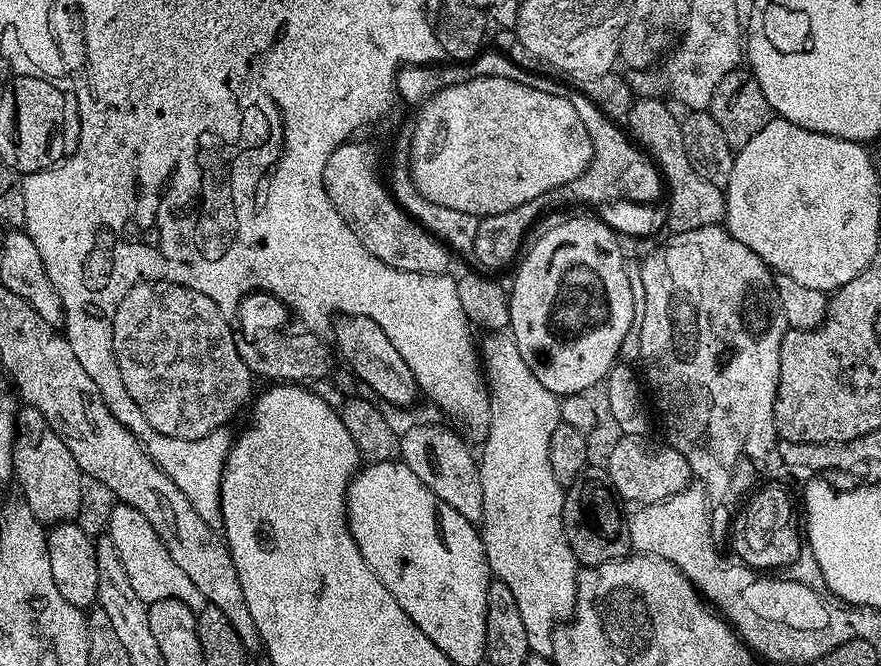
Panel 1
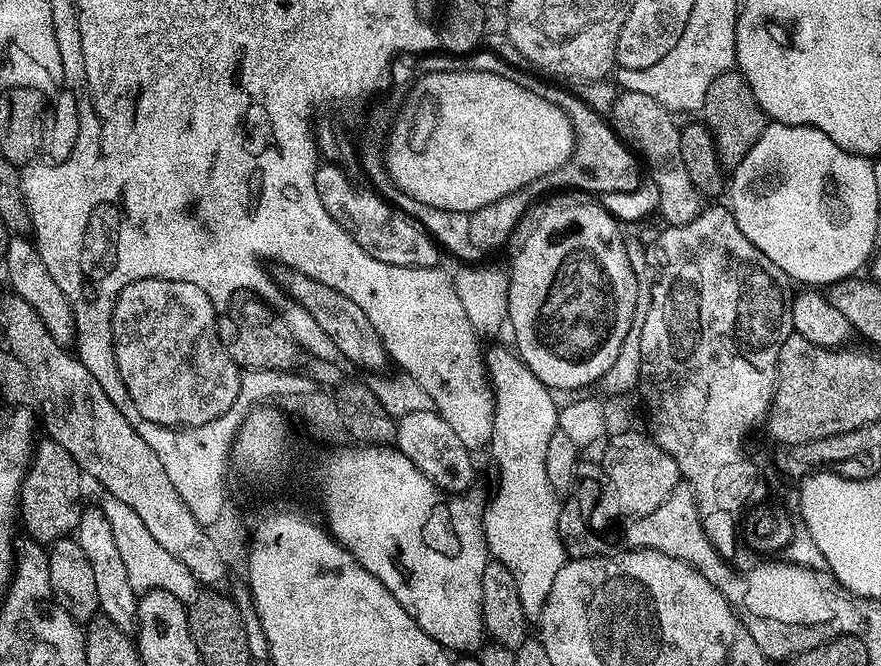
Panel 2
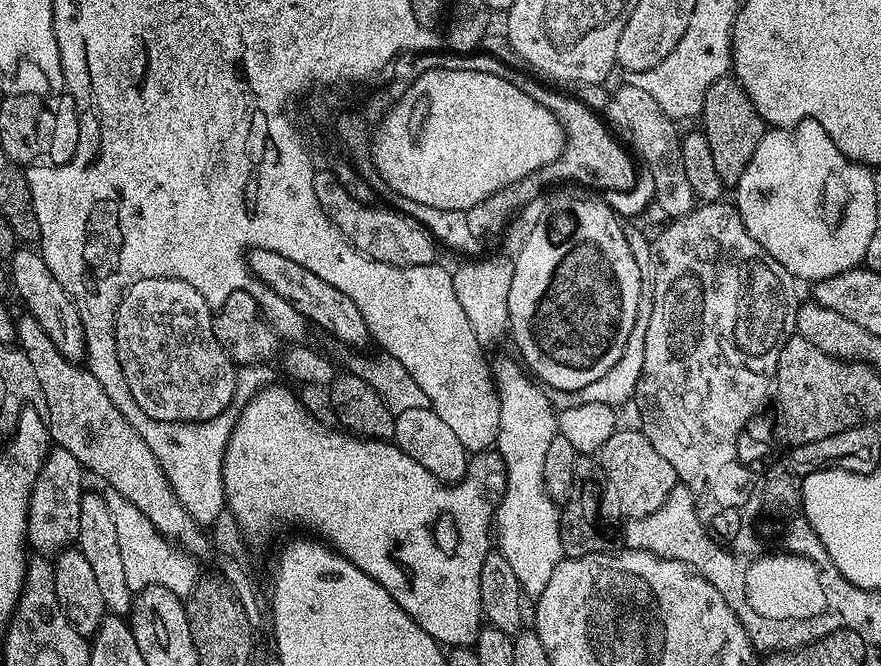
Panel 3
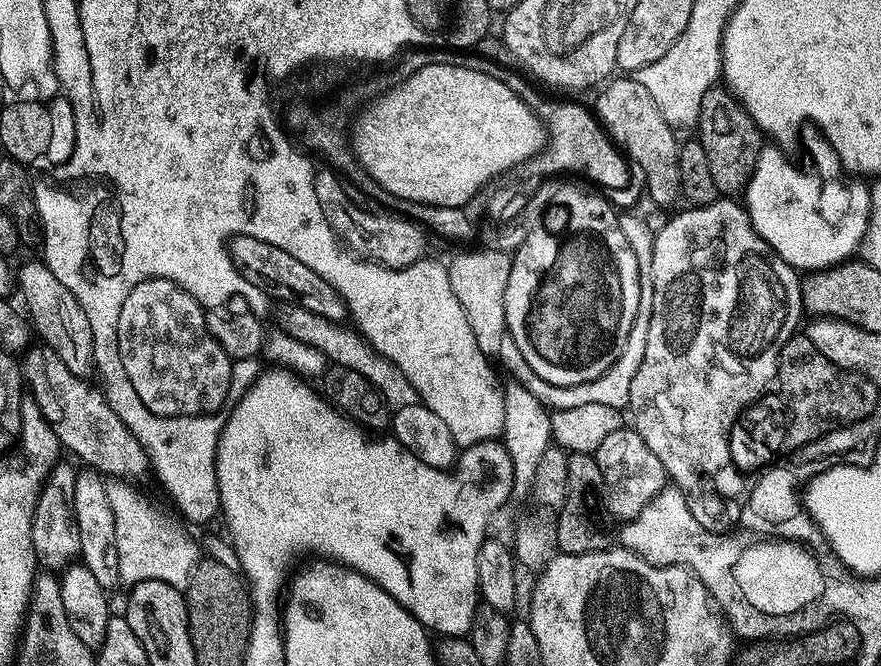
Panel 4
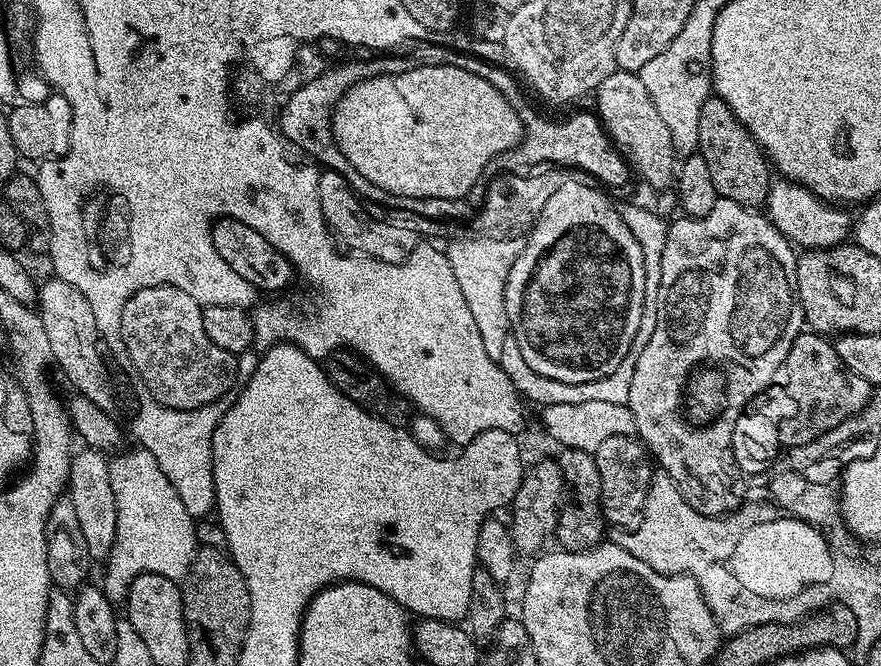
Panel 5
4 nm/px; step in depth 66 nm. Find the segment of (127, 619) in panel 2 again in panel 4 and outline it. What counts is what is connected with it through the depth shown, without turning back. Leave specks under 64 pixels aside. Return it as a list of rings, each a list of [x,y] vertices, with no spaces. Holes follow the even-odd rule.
[[[95,470],[77,471],[74,482],[74,514],[78,522],[78,538],[80,539],[80,560],[94,574],[98,586],[112,590],[120,584],[118,574],[118,512],[114,507],[114,496],[108,493],[105,477]]]

